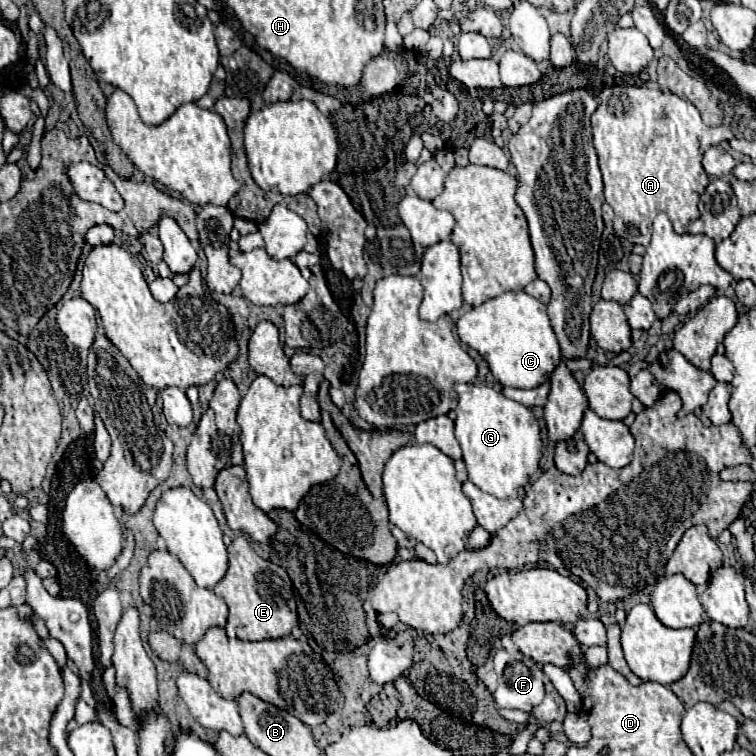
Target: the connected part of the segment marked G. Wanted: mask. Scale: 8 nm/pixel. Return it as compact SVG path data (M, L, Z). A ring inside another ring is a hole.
M458 383L454 389L458 393L456 439L464 453L468 479L498 499L516 497L518 489L538 471L542 457L538 419L528 407L504 397L488 385Z

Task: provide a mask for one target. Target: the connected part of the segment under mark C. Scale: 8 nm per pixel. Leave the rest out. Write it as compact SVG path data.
M524 291L504 293L480 307L472 307L458 319L456 331L462 343L476 349L488 361L492 375L502 387L534 389L550 379L562 357L546 305Z

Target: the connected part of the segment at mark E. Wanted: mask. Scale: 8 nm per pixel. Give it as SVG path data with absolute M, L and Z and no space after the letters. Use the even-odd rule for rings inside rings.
M238 537L228 547L230 567L226 577L214 587L214 593L222 597L230 609L226 631L230 637L242 641L264 641L288 637L292 627L298 625L296 597L288 573L270 561L264 561L250 547L246 537Z

